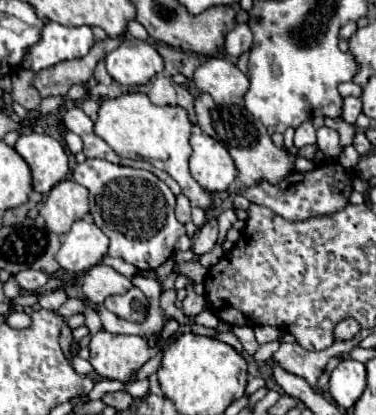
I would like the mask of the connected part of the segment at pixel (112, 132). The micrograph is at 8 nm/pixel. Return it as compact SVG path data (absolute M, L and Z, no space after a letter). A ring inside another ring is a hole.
M129 92L113 100L101 102L99 118L95 122L95 134L103 138L117 156L121 158L141 158L149 162L163 164L163 170L171 174L173 180L181 186L183 194L191 200L191 206L207 210L211 206L211 194L205 192L187 172L189 168L189 136L193 124L187 118L187 110L181 106L155 106L147 94Z

